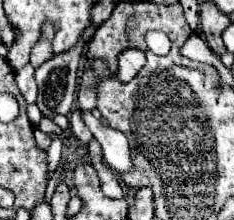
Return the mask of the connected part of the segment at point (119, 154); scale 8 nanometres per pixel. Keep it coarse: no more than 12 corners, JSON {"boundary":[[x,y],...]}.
{"boundary":[[91,112],[83,122],[103,146],[105,164],[131,172],[127,136],[103,126]]}

